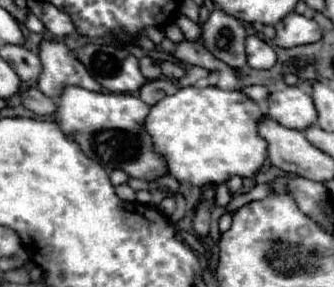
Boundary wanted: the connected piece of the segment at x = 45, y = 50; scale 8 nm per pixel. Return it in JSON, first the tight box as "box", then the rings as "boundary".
{"box":[37,39,101,97],"boundary":[[[43,39],[39,43],[39,59],[43,69],[37,79],[37,87],[47,97],[59,97],[61,91],[69,85],[77,85],[89,91],[101,91],[101,85],[97,85],[85,65],[81,65],[81,61],[63,41]]]}

